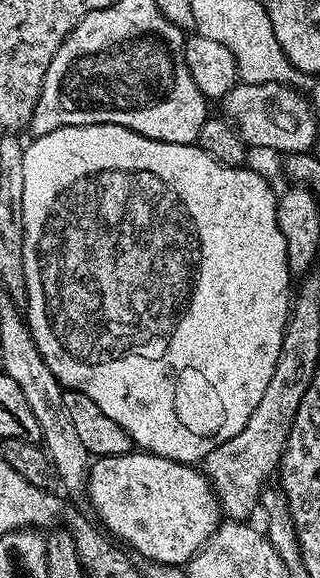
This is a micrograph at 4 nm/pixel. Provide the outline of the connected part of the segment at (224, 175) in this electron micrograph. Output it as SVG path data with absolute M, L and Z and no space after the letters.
M115 124L68 126L67 128L57 128L43 136L34 136L31 141L31 144L25 145L26 153L24 154L24 278L26 279L24 310L28 315L28 325L32 338L36 342L36 350L40 350L48 370L52 370L52 374L58 379L58 383L62 385L63 389L79 392L92 398L92 402L96 402L96 406L100 406L100 410L104 410L104 414L108 414L108 418L112 418L112 422L124 426L131 441L141 451L151 452L153 456L163 456L181 464L197 465L210 451L216 450L219 442L232 438L234 434L244 430L244 422L248 422L248 418L252 418L252 410L256 410L256 406L260 406L260 398L264 398L264 390L268 390L268 382L272 382L272 370L276 370L276 362L280 358L282 333L286 330L286 322L290 318L292 307L292 284L290 288L292 273L288 266L288 250L284 242L284 234L280 234L280 226L276 222L278 196L270 188L268 180L261 172L254 172L247 166L241 168L224 166L220 162L216 162L216 158L208 155L203 148L199 148L197 143L156 142L152 138L144 138L124 126L116 126Z

